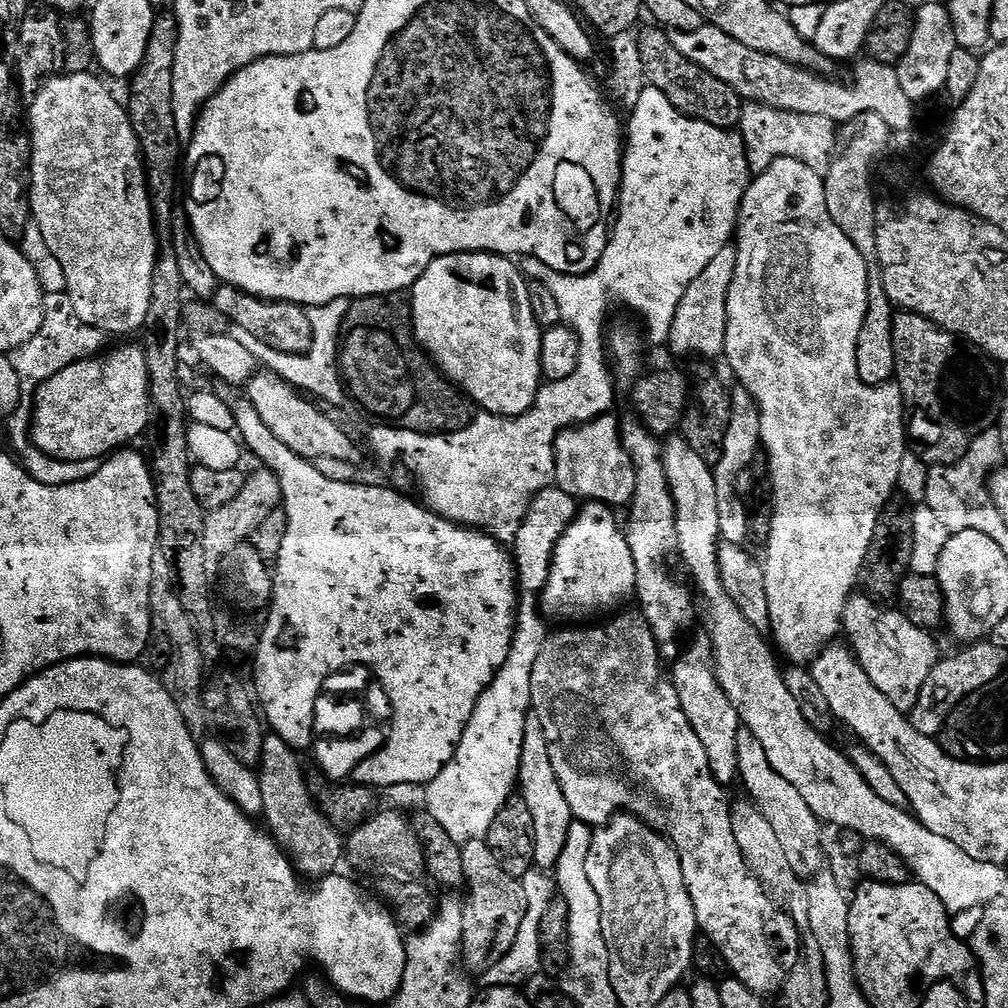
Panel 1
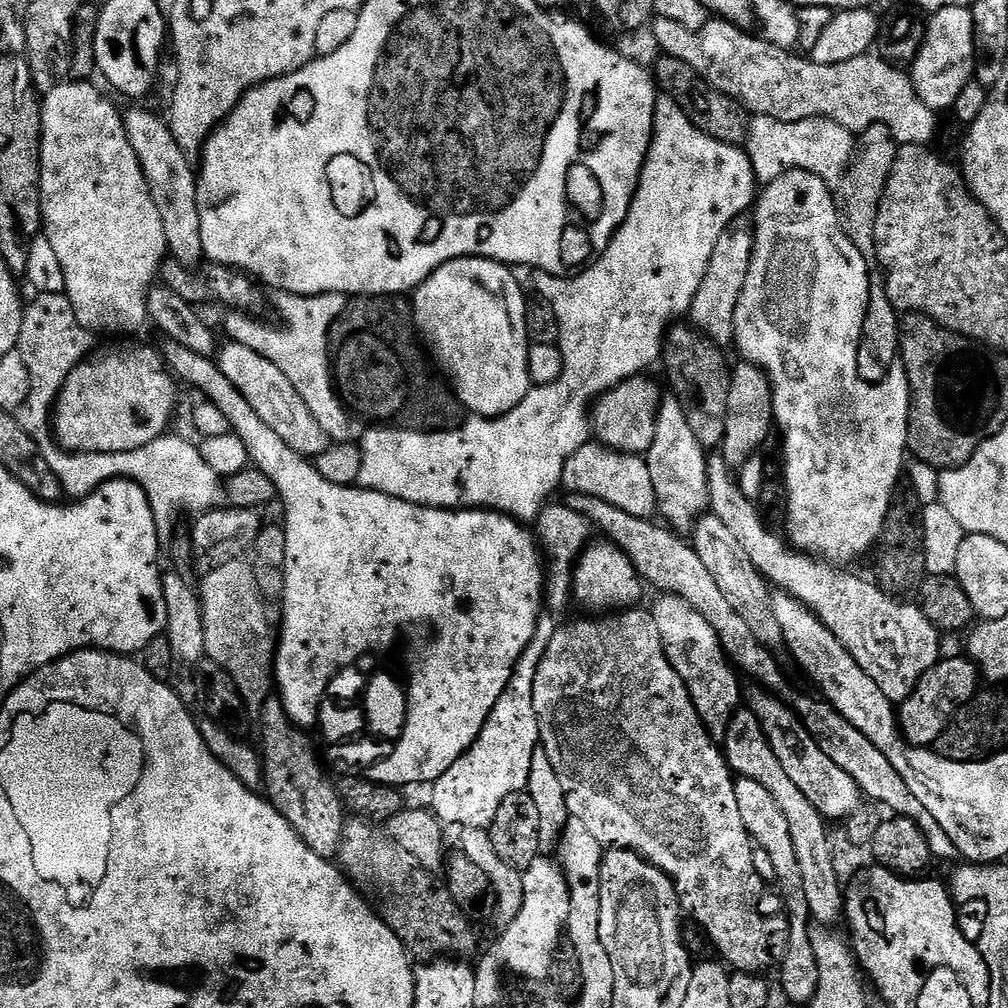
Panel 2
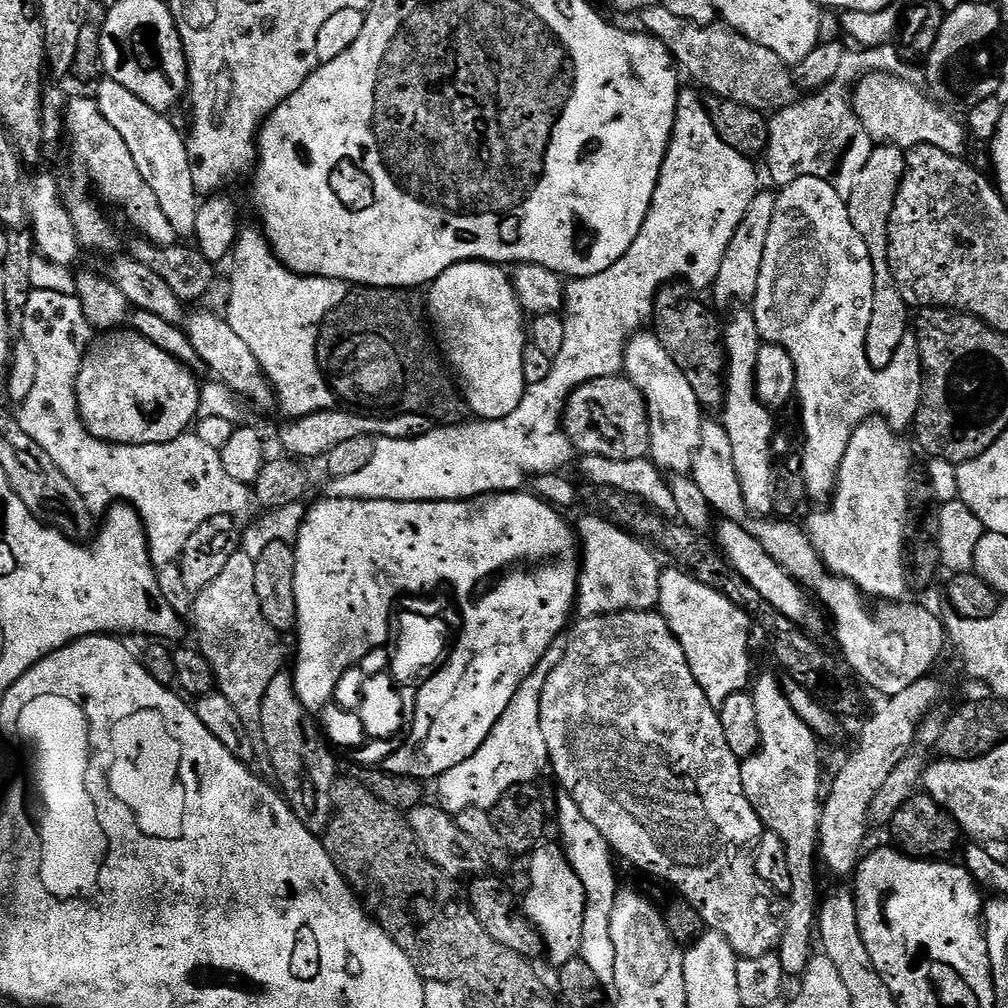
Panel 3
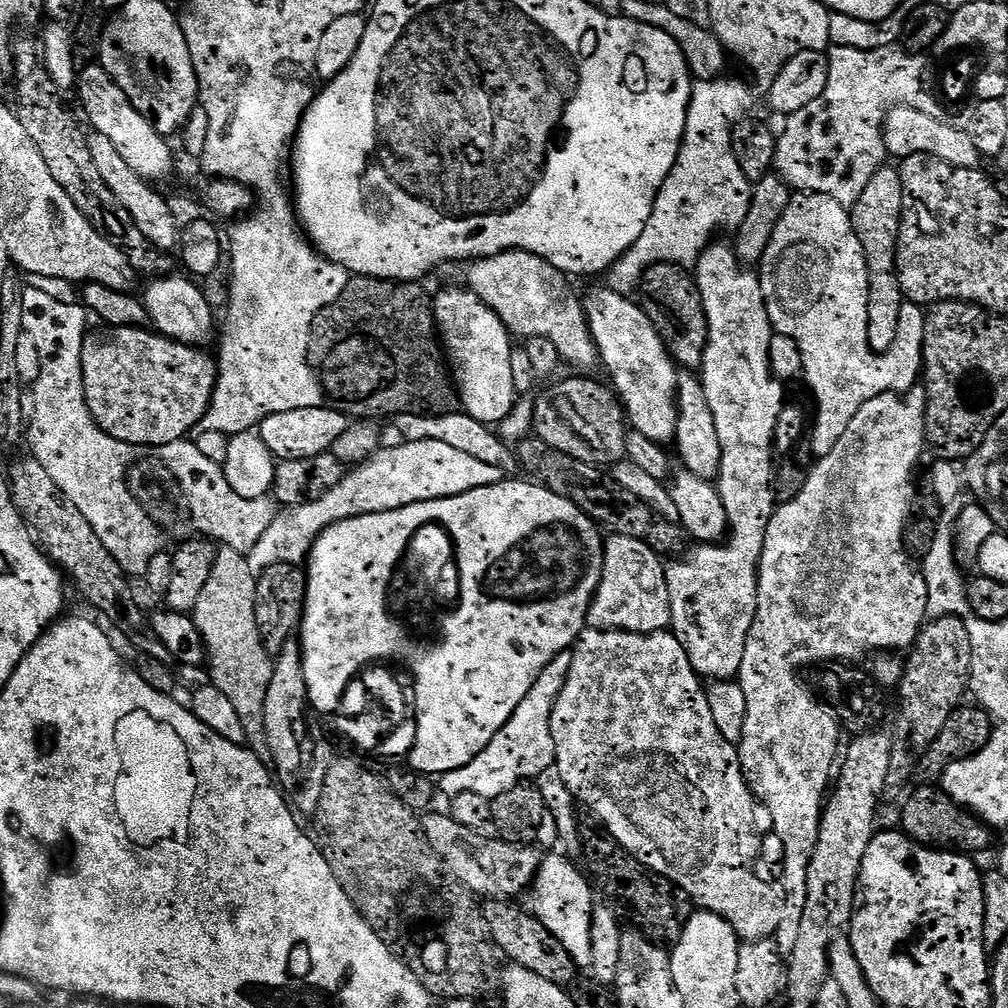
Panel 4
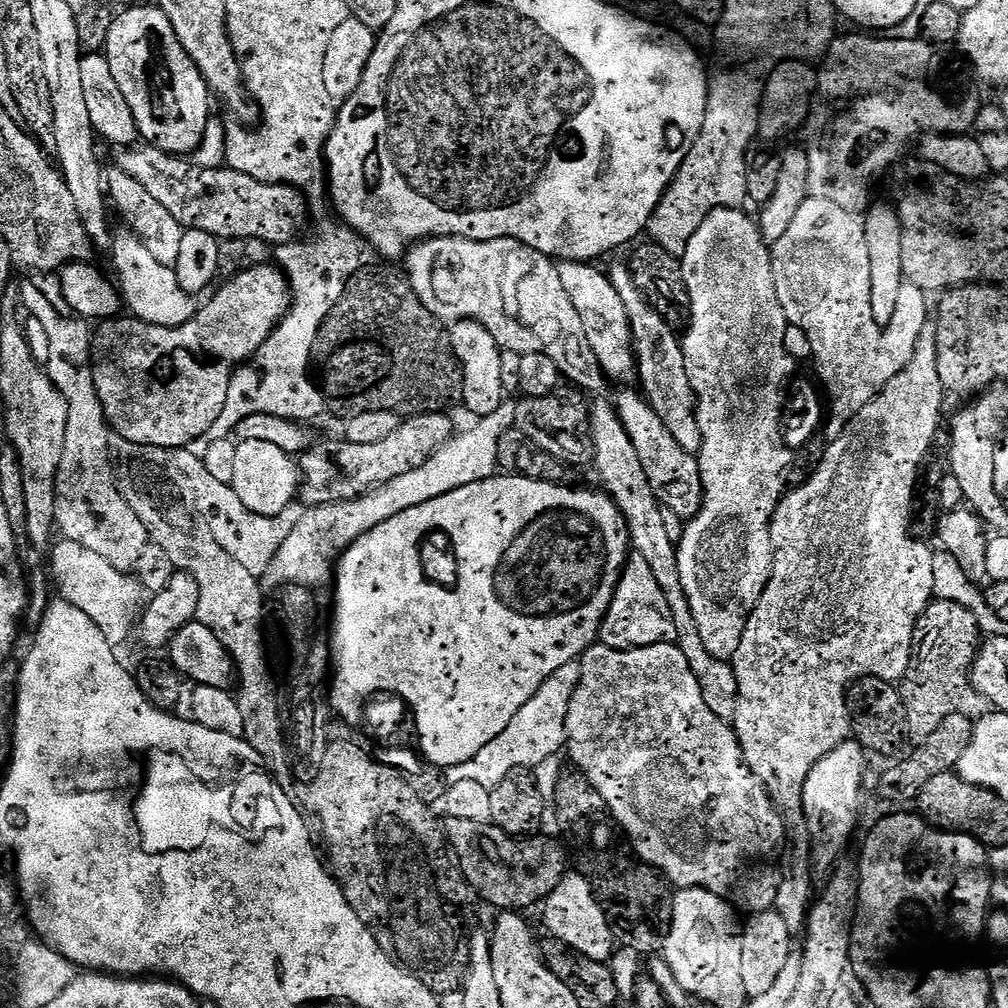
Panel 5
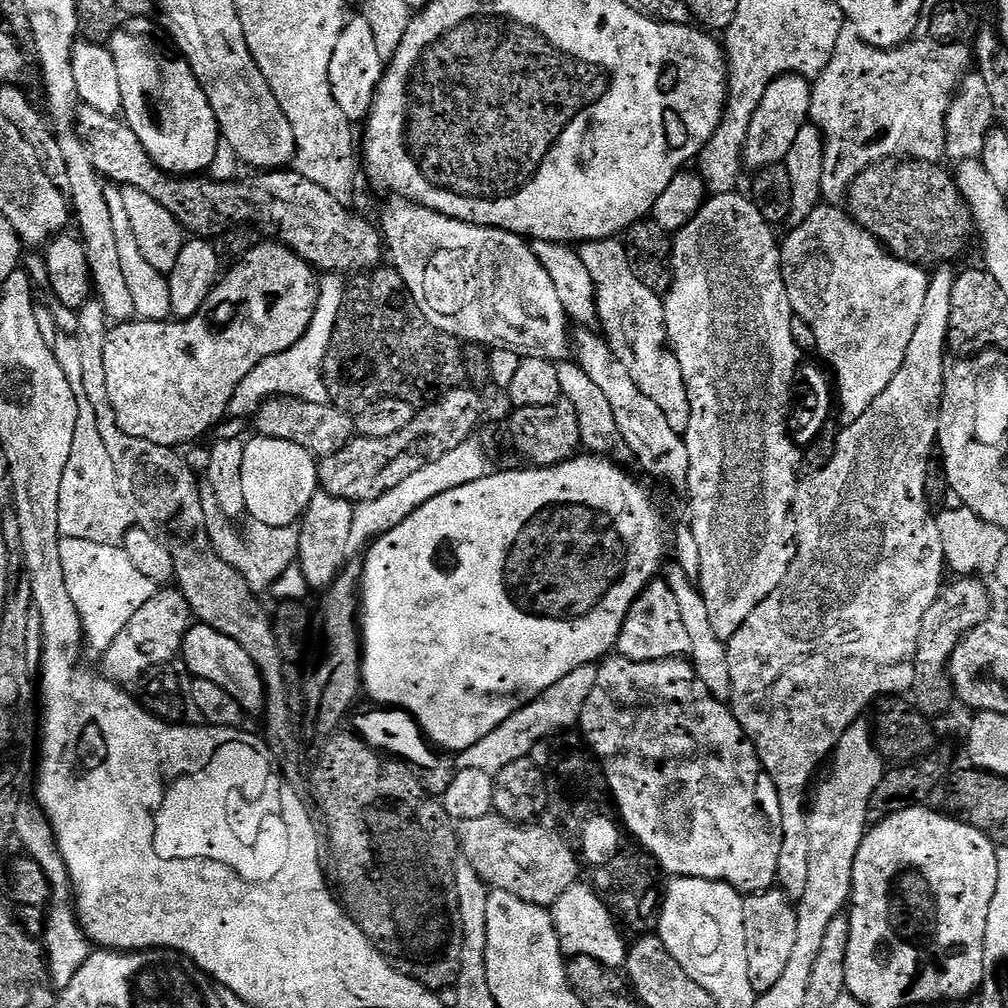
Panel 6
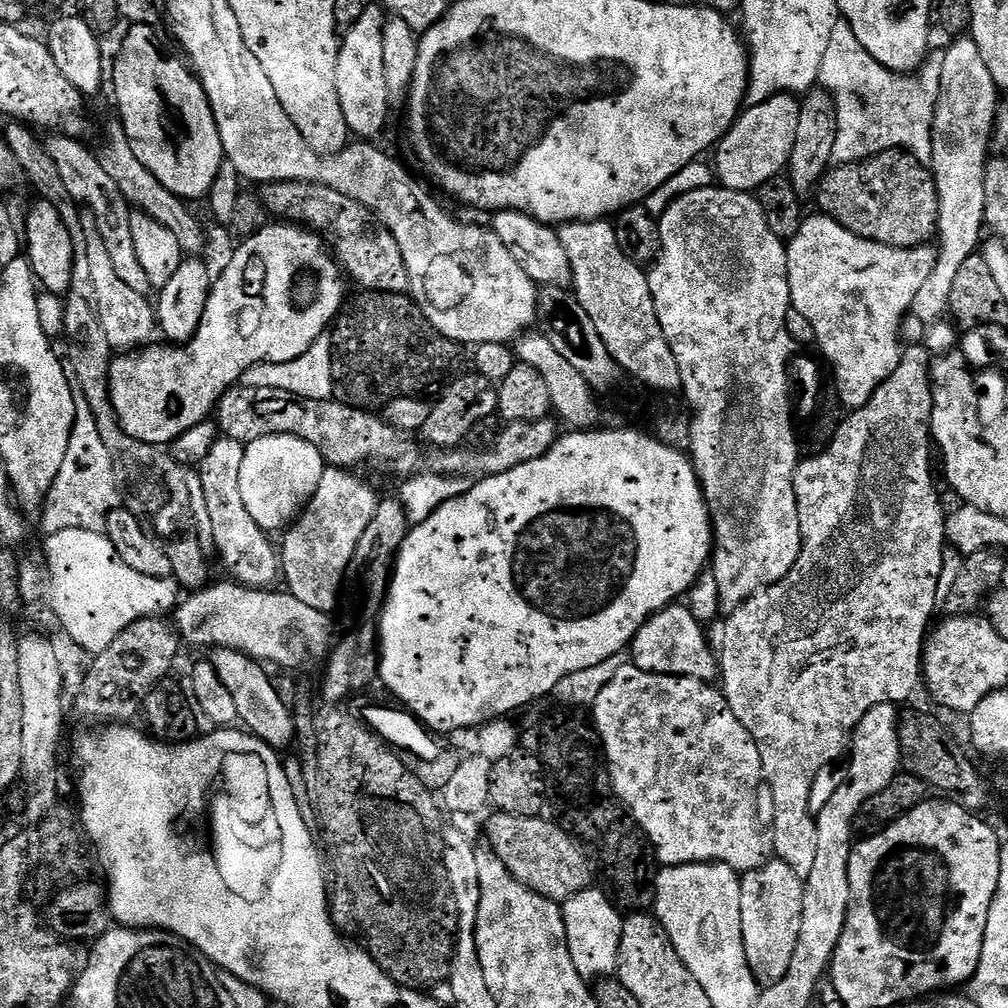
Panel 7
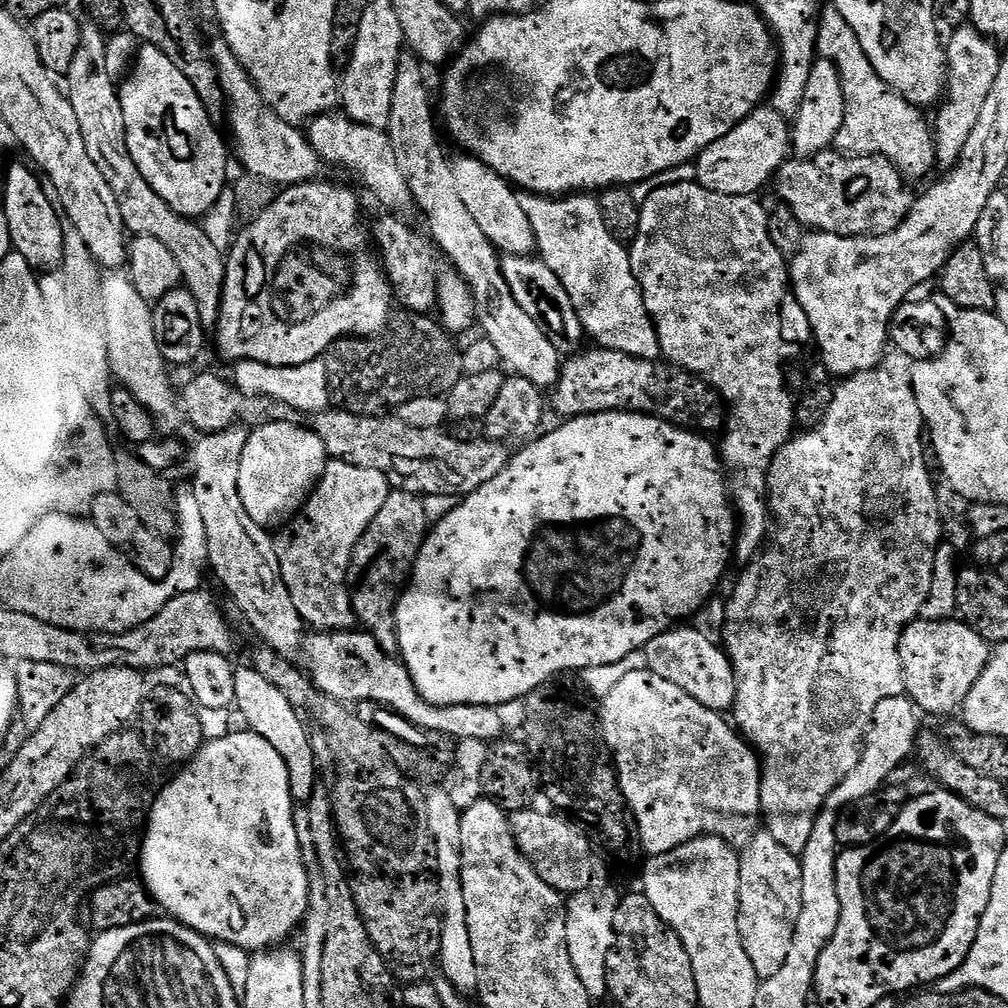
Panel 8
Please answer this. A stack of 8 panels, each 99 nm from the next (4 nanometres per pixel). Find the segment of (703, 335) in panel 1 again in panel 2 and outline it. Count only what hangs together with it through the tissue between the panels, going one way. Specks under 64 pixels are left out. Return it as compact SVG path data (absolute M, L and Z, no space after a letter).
M745 214L734 218L722 238L718 238L718 246L714 246L714 258L710 258L706 278L702 280L698 294L694 294L692 299L691 323L715 344L728 346L733 343L738 300L742 298L742 288L746 286L746 276L750 274L755 241L756 225L753 217Z

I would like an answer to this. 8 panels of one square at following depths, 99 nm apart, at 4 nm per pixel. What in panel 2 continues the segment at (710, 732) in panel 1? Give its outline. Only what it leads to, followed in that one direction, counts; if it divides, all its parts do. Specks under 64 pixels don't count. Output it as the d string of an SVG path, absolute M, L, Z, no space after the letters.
M660 594L656 597L656 605L651 605L650 611L658 622L658 630L662 634L664 649L670 662L684 680L704 725L713 733L723 733L733 711L739 709L742 704L737 669L724 651L714 626L694 606L678 596Z

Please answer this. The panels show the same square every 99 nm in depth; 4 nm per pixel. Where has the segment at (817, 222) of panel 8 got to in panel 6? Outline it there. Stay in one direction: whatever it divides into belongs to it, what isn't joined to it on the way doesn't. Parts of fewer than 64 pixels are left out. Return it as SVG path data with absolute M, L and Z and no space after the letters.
M903 155L880 160L862 170L848 187L847 211L893 256L921 266L943 265L963 250L968 235L973 235L974 221L949 169L940 166Z

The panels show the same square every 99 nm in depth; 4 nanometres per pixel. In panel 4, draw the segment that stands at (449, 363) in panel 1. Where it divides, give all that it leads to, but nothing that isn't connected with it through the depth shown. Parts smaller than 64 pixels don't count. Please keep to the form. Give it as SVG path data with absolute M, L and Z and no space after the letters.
M467 287L444 288L436 294L440 298L436 312L440 312L440 328L444 328L443 349L454 373L462 412L487 426L503 425L518 399L514 374L510 371L513 337L498 314Z

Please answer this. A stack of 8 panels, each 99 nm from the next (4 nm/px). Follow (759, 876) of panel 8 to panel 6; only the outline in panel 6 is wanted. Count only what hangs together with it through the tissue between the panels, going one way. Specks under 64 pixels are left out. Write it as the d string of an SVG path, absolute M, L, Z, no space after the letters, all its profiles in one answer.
M779 887L767 888L764 892L754 892L744 896L742 922L746 922L746 966L750 969L750 986L754 986L757 994L770 990L775 986L778 978L786 971L790 963L790 953L794 950L794 942L798 939L798 918L796 904L780 891Z

